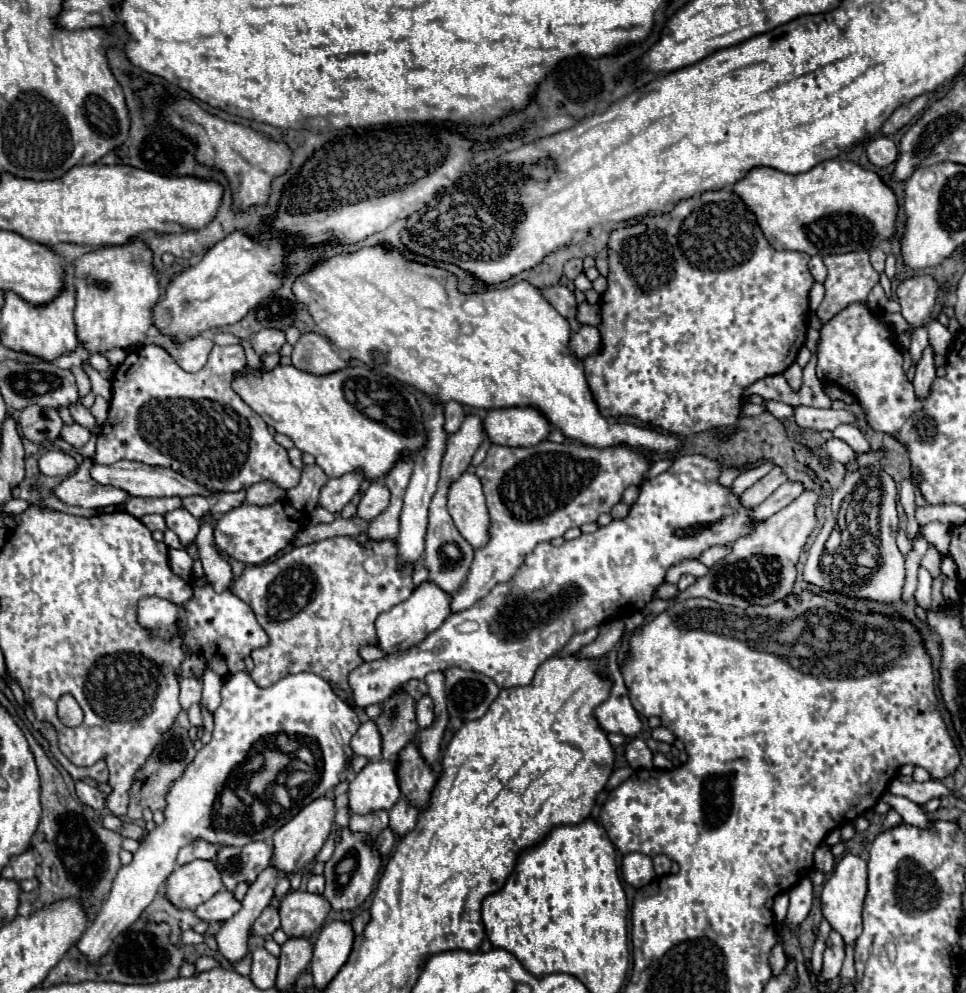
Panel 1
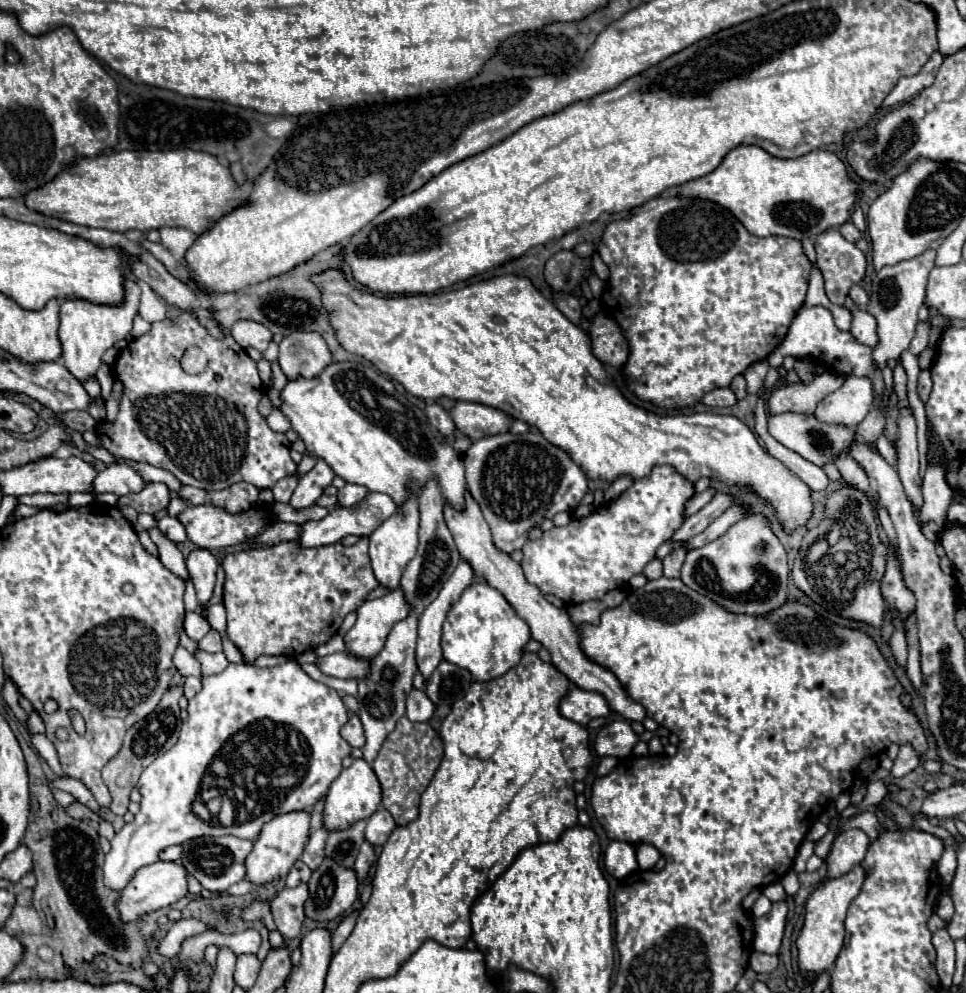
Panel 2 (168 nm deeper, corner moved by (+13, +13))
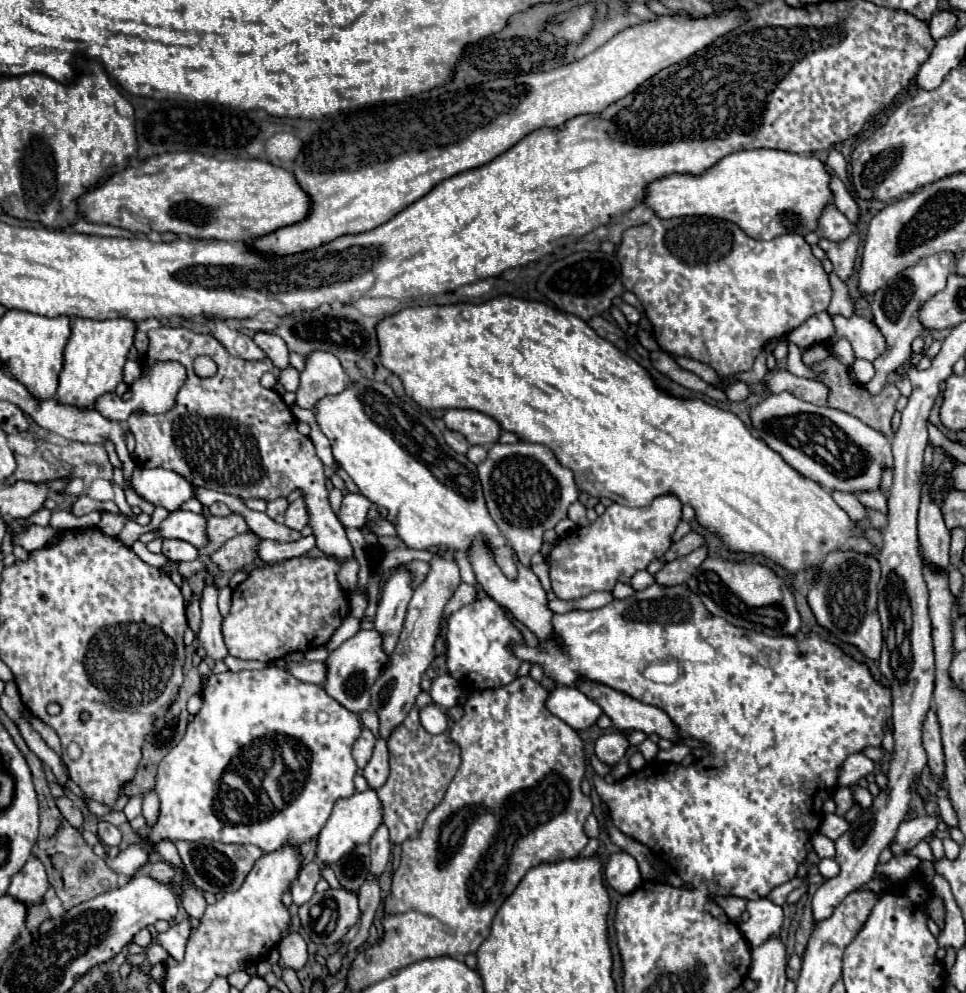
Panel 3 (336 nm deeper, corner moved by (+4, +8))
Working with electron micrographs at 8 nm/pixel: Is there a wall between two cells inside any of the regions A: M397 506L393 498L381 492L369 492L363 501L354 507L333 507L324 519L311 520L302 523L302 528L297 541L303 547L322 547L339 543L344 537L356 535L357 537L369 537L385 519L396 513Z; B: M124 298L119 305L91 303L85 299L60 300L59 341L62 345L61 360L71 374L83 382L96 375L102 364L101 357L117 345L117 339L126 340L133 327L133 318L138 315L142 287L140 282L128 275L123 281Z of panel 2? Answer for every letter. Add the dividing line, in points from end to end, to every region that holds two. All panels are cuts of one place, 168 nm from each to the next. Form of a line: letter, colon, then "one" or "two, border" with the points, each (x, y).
A: one
B: one

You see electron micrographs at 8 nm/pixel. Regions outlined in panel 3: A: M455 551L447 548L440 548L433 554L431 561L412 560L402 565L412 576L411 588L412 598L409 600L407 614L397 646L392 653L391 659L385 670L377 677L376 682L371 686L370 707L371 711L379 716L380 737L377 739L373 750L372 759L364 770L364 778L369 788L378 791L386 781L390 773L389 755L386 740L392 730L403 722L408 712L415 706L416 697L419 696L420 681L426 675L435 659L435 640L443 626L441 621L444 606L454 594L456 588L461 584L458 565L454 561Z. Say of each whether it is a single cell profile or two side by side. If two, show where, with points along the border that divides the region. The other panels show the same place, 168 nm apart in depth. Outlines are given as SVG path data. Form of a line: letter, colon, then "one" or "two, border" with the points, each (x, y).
A: two, border (430, 561), (427, 574), (414, 589)

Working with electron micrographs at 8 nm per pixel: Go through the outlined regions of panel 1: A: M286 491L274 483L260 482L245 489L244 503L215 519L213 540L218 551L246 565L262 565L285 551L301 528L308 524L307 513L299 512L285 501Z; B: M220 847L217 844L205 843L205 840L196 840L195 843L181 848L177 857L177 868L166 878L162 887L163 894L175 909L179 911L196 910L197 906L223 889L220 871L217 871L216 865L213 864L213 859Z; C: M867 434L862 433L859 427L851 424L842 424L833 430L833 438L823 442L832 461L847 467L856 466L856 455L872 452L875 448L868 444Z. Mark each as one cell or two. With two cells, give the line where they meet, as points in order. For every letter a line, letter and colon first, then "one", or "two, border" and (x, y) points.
A: two, border (284, 501), (270, 503), (267, 506), (252, 506), (244, 503)
B: two, border (212, 860), (194, 859), (191, 862), (177, 865)
C: two, border (833, 437), (841, 439), (856, 454)

